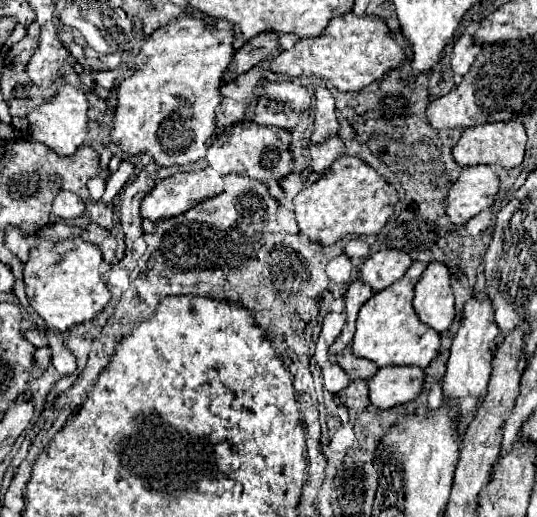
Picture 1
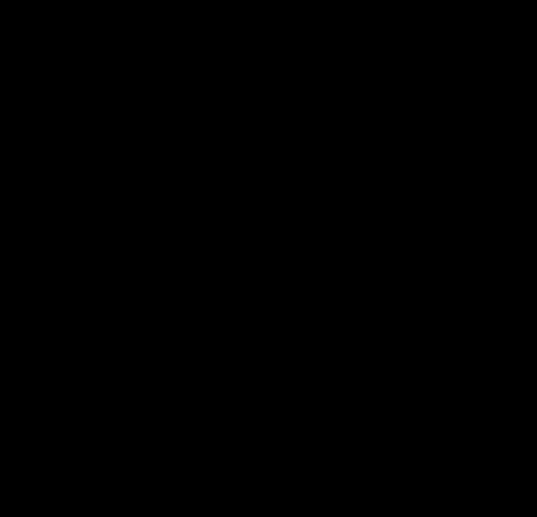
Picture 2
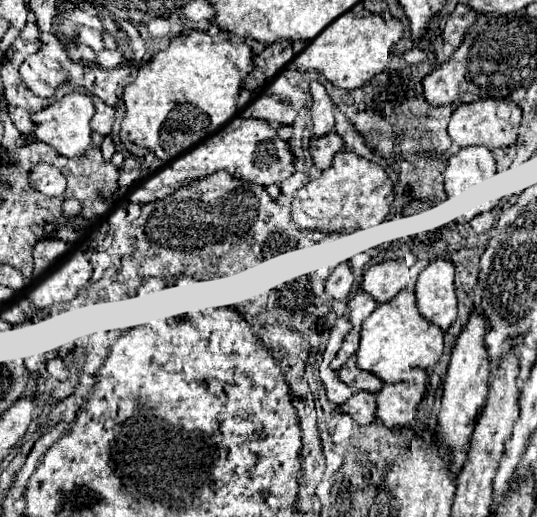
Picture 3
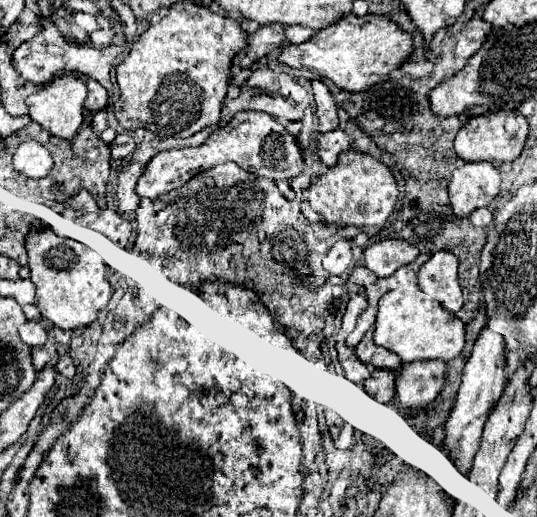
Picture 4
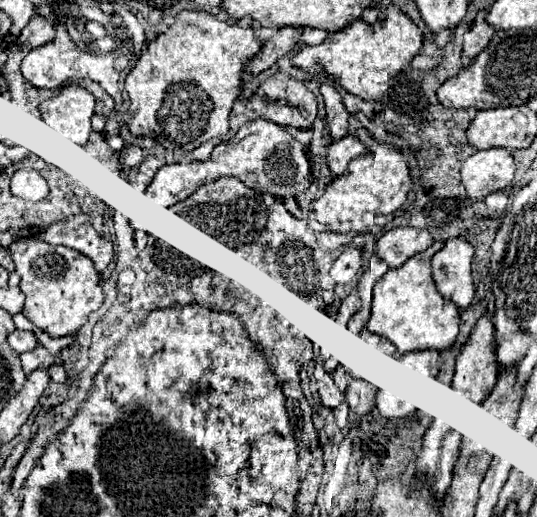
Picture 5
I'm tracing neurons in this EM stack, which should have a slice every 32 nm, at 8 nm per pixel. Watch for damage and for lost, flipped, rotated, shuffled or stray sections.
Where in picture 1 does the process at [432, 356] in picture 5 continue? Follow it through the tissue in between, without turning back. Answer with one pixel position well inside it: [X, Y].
[394, 386]

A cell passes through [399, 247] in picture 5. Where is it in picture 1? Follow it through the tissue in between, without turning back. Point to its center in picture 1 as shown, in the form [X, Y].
[386, 267]

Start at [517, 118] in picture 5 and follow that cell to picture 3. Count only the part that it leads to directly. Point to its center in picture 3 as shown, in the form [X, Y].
[495, 123]

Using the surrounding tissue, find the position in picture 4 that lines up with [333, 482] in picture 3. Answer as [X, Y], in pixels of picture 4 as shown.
[334, 494]

